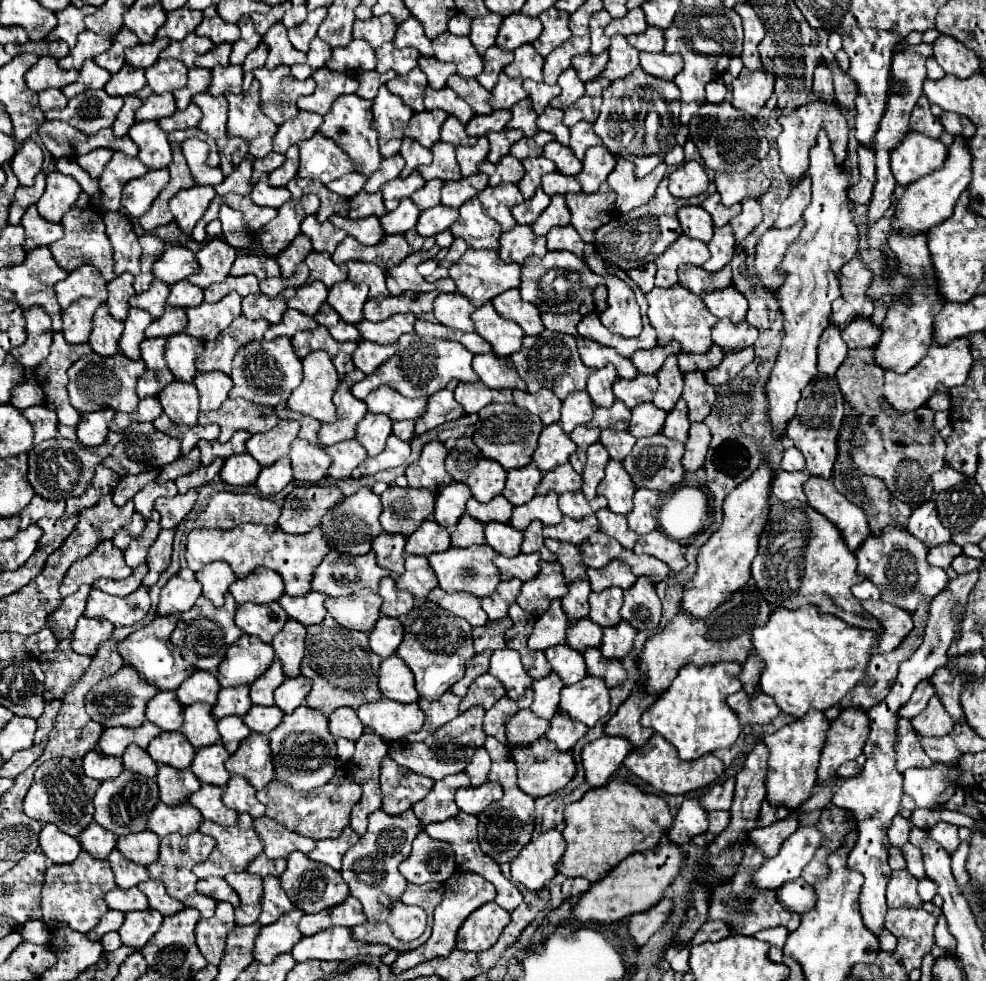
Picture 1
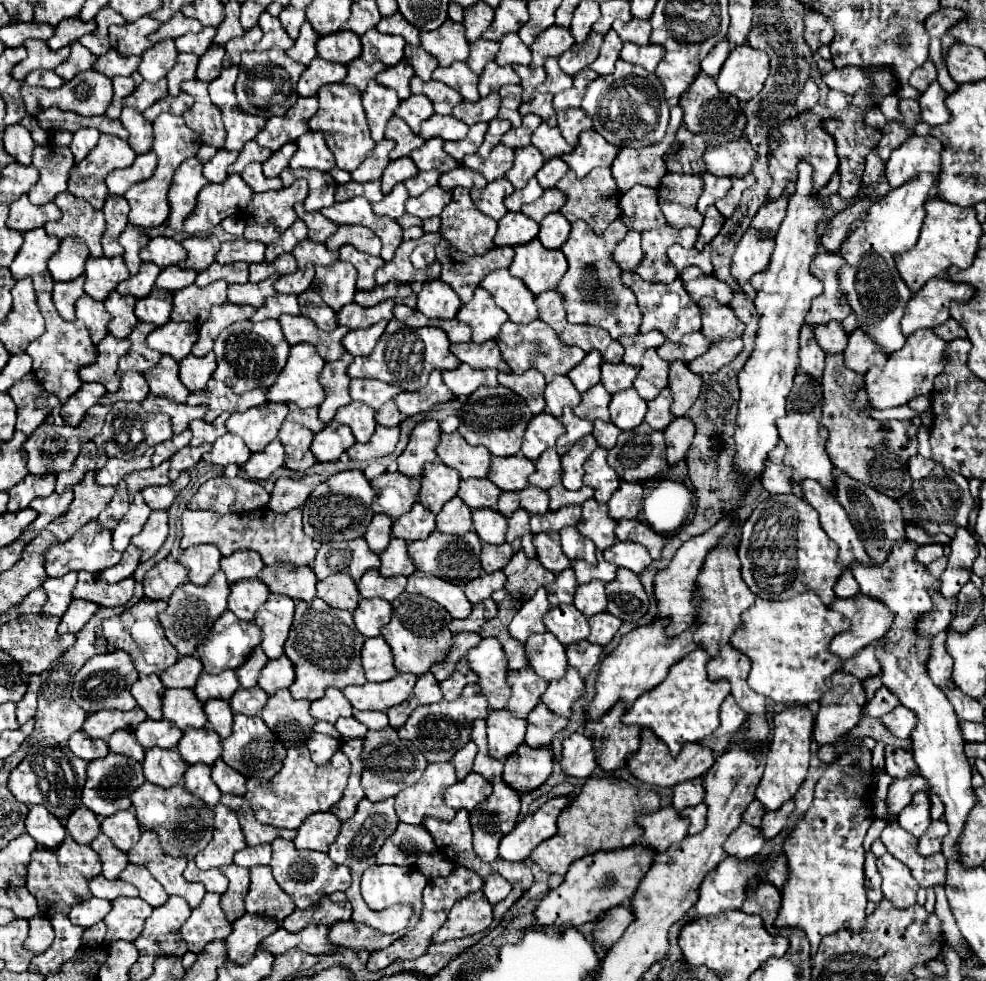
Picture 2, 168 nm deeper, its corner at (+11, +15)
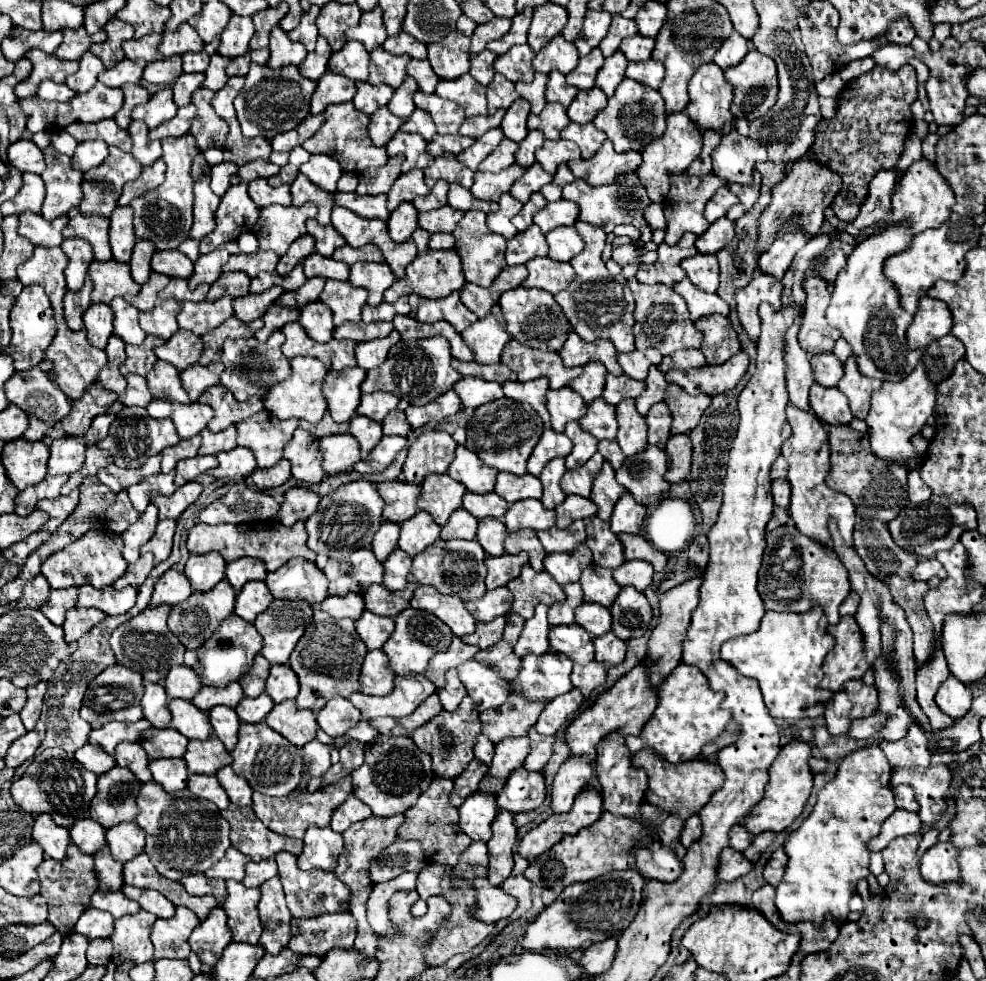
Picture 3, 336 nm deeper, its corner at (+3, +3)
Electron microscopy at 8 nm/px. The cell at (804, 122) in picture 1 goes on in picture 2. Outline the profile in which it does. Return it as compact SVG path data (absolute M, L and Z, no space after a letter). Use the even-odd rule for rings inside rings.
M803 112L795 118L787 118L785 122L779 122L775 132L771 134L771 158L769 158L769 172L773 176L773 186L769 190L771 198L779 198L783 194L785 182L797 178L797 162L807 160L815 168L815 192L819 192L829 178L835 174L839 162L835 152L835 140L831 134L823 130L823 118L815 116L813 112Z

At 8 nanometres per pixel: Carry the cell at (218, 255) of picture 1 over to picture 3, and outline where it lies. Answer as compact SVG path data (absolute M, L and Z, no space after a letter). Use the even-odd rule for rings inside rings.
M217 248L211 254L203 254L195 262L195 272L193 272L191 280L189 280L189 286L195 290L203 282L213 284L221 276L221 268L227 262L227 258L229 258L229 252L225 248Z

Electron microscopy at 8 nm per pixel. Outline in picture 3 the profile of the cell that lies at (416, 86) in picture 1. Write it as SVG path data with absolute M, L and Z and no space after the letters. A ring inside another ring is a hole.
M405 76L403 84L395 90L395 94L393 94L393 98L389 100L387 108L389 108L395 116L399 116L399 118L405 120L405 118L415 110L415 104L413 104L413 94L415 94L415 92L417 92L415 80L413 80L411 76Z

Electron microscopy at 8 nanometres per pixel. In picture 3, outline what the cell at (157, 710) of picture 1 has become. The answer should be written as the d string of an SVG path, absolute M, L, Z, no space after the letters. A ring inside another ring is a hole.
M145 684L145 694L141 698L143 718L149 720L155 728L171 726L171 712L167 708L167 694L165 688L159 684Z

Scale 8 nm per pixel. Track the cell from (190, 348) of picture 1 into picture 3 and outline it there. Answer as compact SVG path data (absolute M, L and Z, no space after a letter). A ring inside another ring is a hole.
M179 330L173 334L163 346L155 348L155 354L159 360L173 364L179 372L189 368L199 360L203 352L203 340L195 332L189 330Z

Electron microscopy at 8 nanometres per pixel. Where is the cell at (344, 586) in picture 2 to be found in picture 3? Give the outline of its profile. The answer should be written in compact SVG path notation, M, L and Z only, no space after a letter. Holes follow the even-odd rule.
M347 592L345 596L327 596L321 604L321 610L335 618L351 618L359 620L365 610L363 596L357 592Z

